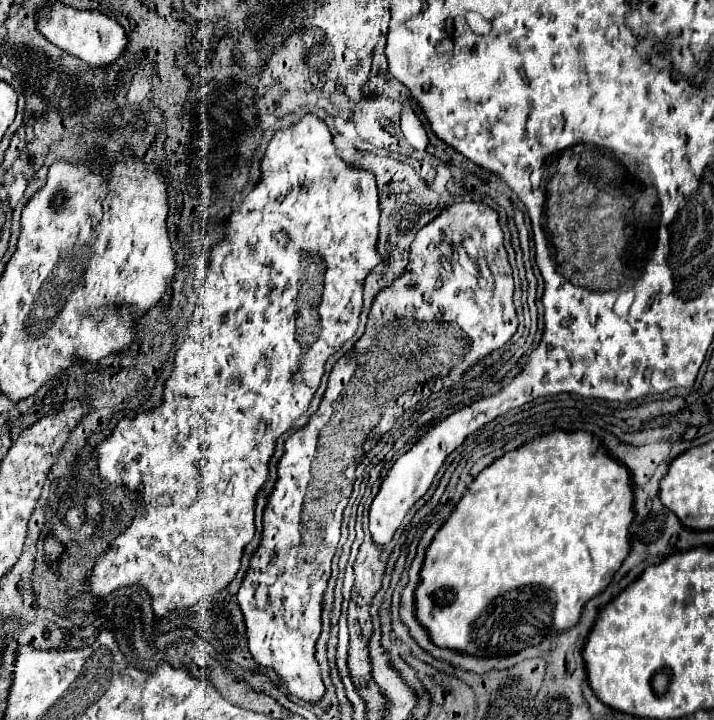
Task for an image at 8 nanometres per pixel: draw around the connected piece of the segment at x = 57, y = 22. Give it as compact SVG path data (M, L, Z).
M53 2L53 6L41 10L39 30L49 38L49 42L59 46L67 54L83 60L91 68L107 68L117 58L121 58L127 48L125 32L115 20L95 10L73 10L61 2Z

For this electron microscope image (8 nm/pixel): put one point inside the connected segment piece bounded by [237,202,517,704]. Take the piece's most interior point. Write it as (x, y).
(452, 317)

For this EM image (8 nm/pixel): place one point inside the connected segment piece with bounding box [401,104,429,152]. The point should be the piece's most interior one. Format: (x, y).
(414, 132)

